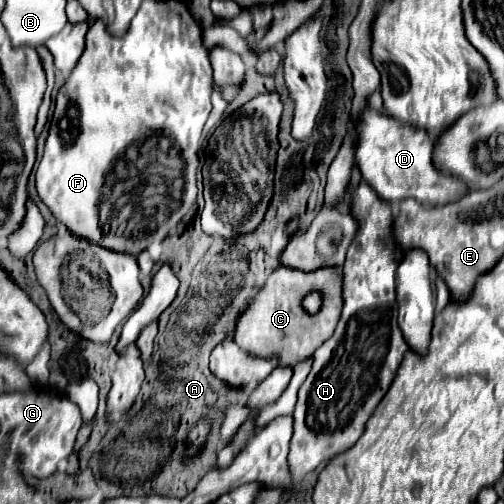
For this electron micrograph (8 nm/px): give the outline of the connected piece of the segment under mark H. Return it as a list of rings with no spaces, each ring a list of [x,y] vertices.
[[[360,181],[352,191],[350,213],[358,223],[358,231],[344,263],[342,313],[334,335],[314,353],[312,369],[298,391],[294,409],[294,435],[288,455],[294,479],[314,471],[360,439],[366,421],[386,395],[408,351],[396,323],[398,305],[394,273],[398,267],[398,253],[390,247],[390,203],[382,201],[368,183]]]

